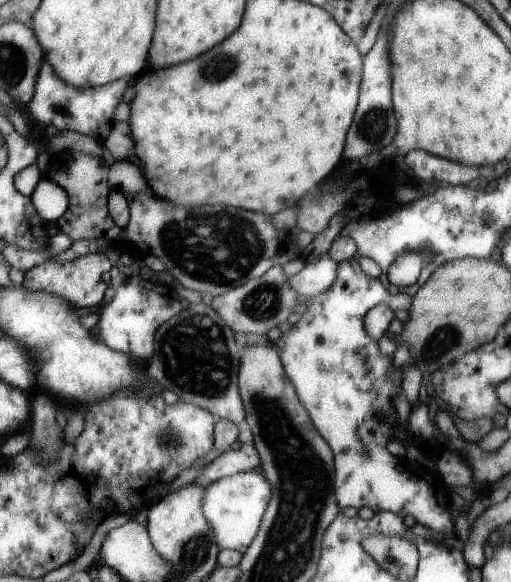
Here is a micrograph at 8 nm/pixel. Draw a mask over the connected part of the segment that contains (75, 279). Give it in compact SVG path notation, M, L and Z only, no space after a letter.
M103 251L87 254L67 263L59 263L55 260L39 263L33 269L24 273L23 287L32 292L47 291L49 294L57 294L65 298L75 309L93 307L102 303L103 293L107 291L107 283L101 279L103 273L111 269L111 261L103 255Z

